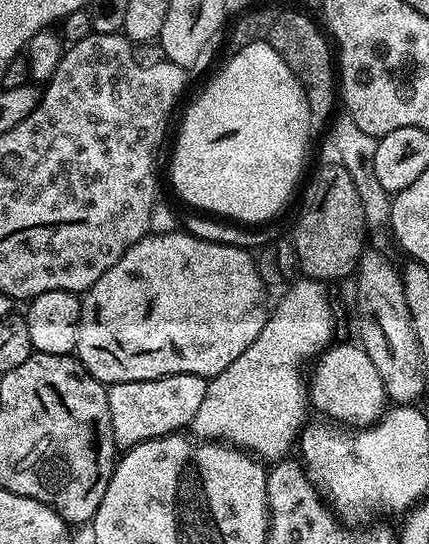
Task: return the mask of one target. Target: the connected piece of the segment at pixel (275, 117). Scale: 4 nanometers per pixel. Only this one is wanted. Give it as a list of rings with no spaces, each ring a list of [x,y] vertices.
[[[270,42],[250,44],[234,55],[235,60],[212,78],[211,85],[188,106],[183,116],[175,153],[171,156],[171,184],[180,198],[200,213],[259,226],[262,220],[271,220],[282,210],[303,172],[307,143],[313,139],[311,115],[301,82]]]

